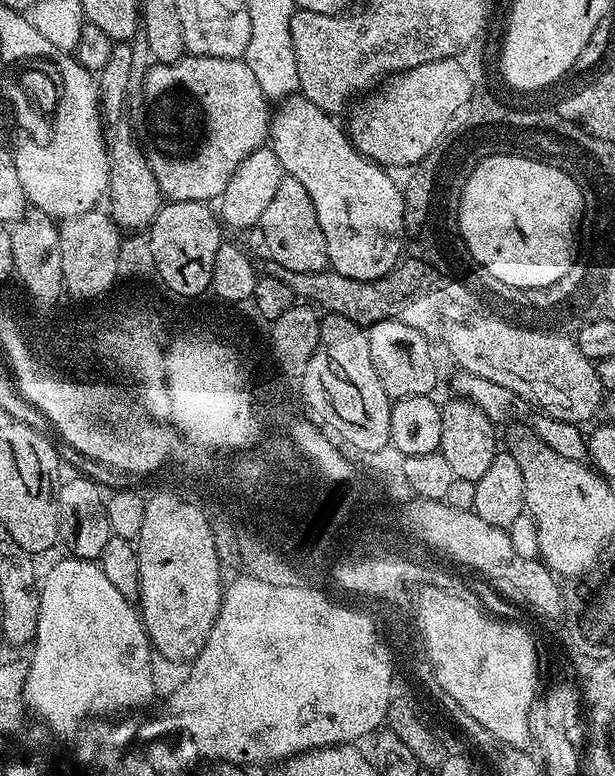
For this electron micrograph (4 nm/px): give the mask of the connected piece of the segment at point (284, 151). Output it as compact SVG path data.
M288 96L279 101L277 108L280 109L277 112L275 109L270 116L270 147L274 154L278 154L284 175L302 182L306 194L310 194L310 202L314 202L318 226L322 226L322 234L326 234L331 271L359 280L377 280L386 276L384 268L396 260L396 248L400 248L400 201L404 199L401 185L396 185L381 165L367 160L354 147L347 131L341 125L339 128L329 113L314 106L314 102L305 96Z

